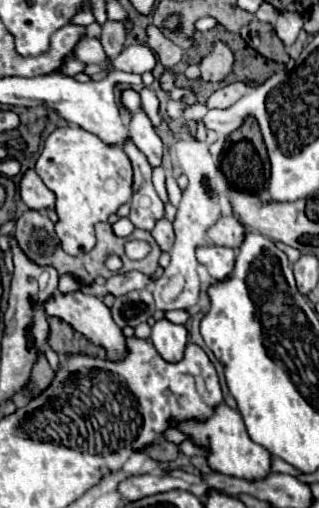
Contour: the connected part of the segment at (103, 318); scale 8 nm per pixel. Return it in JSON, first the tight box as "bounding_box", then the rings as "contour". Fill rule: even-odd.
{"bounding_box":[46,291,128,361],"contour":[[[78,291],[68,293],[68,295],[54,293],[54,301],[50,301],[50,309],[46,309],[46,313],[66,321],[78,333],[82,333],[90,343],[102,347],[106,351],[108,361],[122,361],[128,355],[126,335],[122,333],[122,329],[118,329],[118,325],[114,325],[110,309],[102,301],[98,301],[98,297],[90,297],[90,295],[84,295],[84,293],[78,293]]]}

